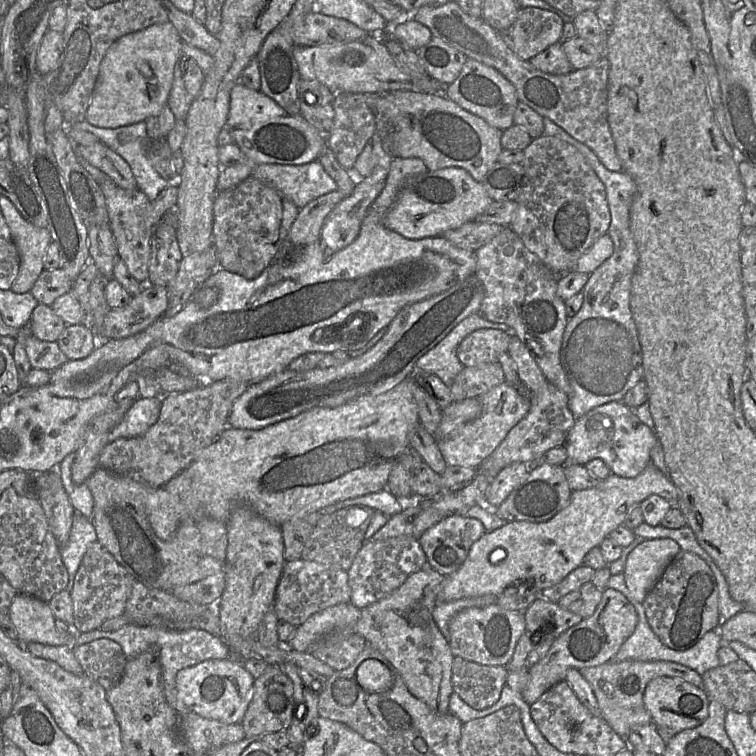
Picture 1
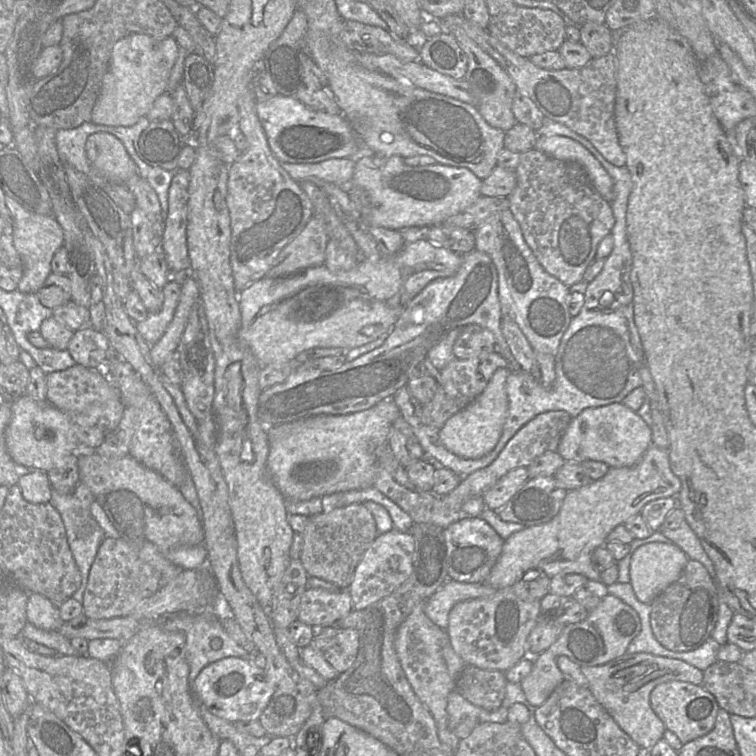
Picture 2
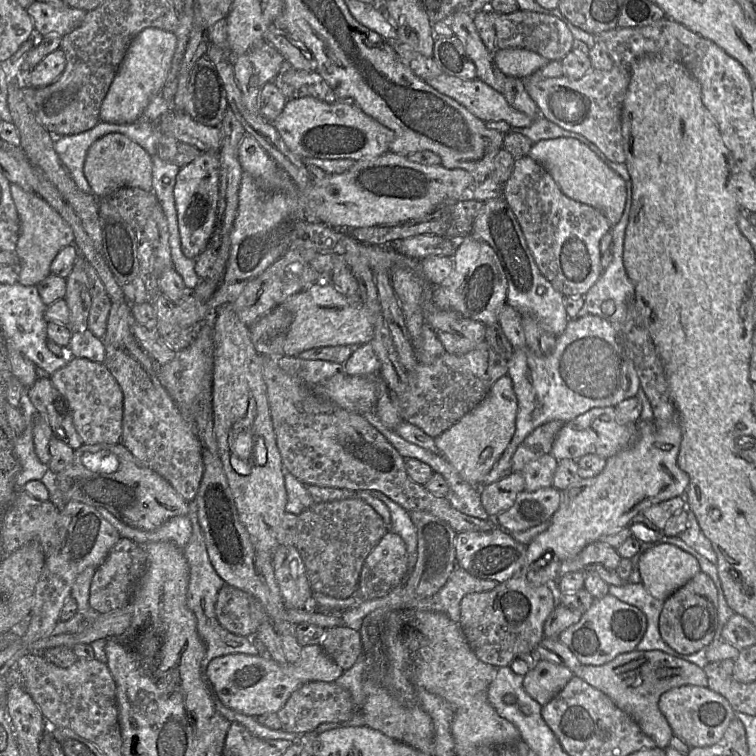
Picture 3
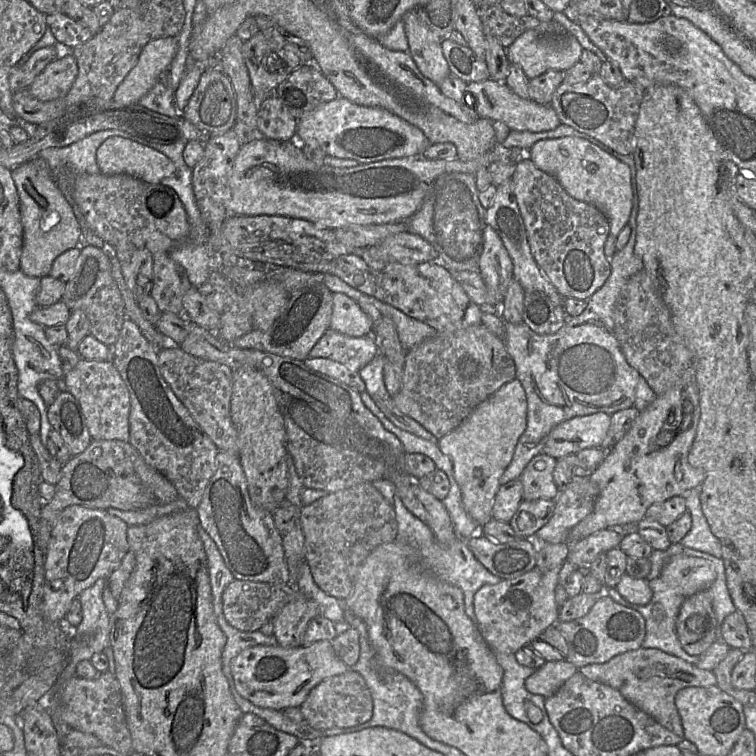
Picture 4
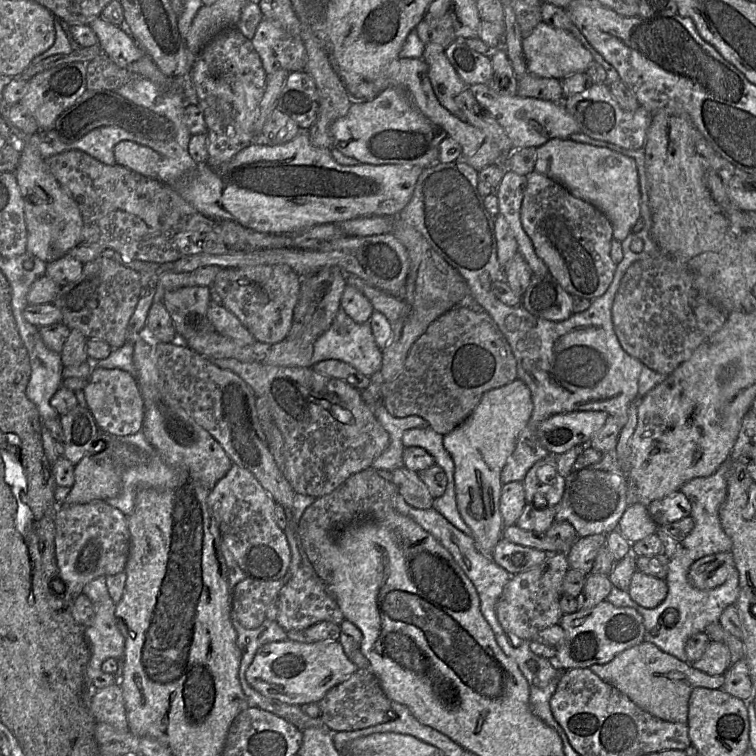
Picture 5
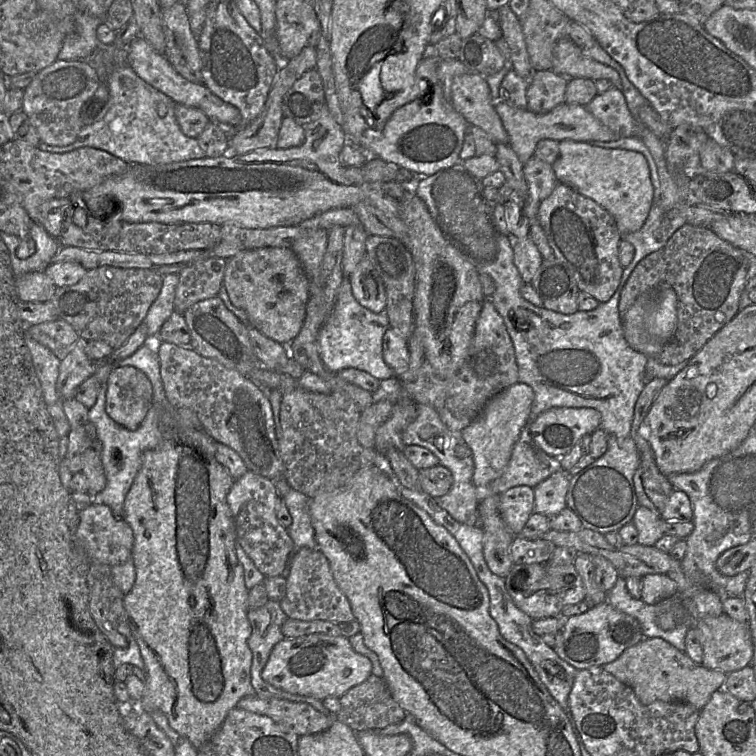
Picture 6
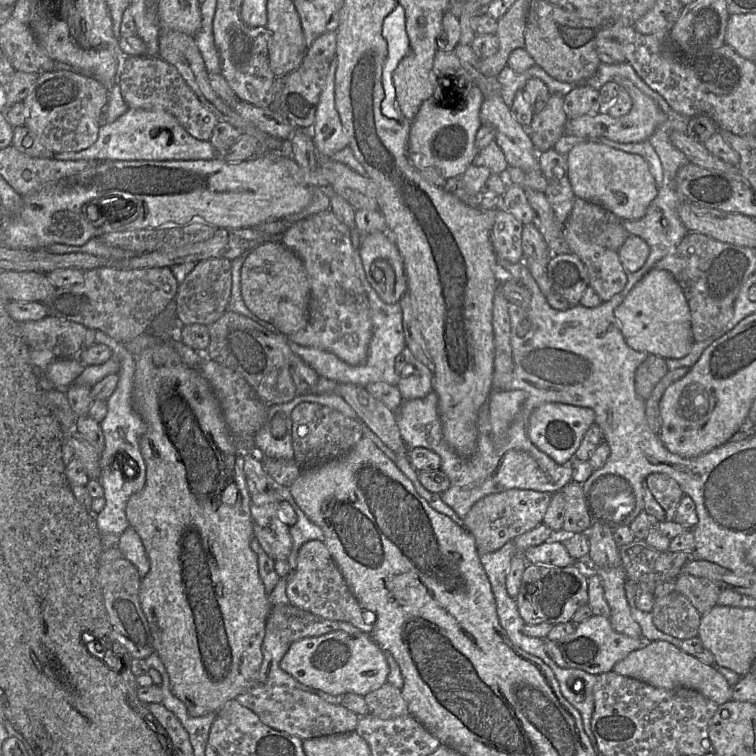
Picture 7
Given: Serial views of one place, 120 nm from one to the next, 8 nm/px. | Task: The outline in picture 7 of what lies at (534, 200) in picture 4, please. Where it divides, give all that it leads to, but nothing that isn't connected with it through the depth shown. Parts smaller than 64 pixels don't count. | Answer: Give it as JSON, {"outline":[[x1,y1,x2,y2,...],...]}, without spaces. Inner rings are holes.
{"outline":[[571,213,563,223,563,237,570,253,577,255,585,264,589,286,597,292,602,302,610,301,624,289,627,274,618,252,593,243]]}

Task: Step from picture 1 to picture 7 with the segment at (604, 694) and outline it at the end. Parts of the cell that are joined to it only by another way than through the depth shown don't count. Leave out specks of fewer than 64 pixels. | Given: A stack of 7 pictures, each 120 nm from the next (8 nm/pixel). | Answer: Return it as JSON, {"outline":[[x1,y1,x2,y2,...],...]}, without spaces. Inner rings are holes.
{"outline":[[662,640,646,641,641,648,632,651,617,662,613,667,613,671,657,688,674,689,686,687,693,689,718,705,732,699,732,687,715,665,705,664,675,645]]}

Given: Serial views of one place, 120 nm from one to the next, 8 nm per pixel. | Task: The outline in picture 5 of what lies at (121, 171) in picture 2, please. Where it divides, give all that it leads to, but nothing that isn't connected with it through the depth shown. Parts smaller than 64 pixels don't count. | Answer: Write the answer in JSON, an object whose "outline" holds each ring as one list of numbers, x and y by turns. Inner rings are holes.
{"outline":[[129,140,115,145,114,158,117,165,153,179,157,178,158,165,163,160,153,149]]}

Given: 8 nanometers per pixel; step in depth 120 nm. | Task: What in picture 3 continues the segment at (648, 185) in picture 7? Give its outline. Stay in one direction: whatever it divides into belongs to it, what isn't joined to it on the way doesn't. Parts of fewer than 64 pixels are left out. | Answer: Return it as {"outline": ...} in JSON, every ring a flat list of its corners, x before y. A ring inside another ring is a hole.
{"outline":[[570,137,540,140,533,143,528,155,547,170,567,197,598,209,611,226,619,222,626,203,625,182,584,143]]}

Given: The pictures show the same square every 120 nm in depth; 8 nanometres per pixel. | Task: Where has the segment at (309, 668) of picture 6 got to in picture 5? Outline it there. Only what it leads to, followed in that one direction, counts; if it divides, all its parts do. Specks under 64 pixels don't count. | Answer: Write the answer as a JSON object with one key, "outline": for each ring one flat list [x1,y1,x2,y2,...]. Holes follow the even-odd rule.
{"outline":[[287,639,261,646,245,677,253,689,267,698,301,706,318,703,331,688,347,680,357,669,338,640,303,643]]}

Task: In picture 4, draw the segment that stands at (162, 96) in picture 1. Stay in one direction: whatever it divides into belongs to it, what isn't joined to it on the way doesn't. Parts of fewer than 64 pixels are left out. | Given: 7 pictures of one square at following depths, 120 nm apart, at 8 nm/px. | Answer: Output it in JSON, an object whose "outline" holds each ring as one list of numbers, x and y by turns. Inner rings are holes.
{"outline":[[162,37,148,42,136,65,117,87,112,107,125,107,139,100,155,85,170,66,177,49,175,37]]}

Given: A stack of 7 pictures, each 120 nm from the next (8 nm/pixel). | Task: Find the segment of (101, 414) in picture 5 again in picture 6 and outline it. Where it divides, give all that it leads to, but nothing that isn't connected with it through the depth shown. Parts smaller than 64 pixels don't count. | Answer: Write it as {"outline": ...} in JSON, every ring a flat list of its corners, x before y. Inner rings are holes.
{"outline":[[115,366,106,387,105,411,117,424,136,430,152,403,152,386,146,375,130,366]]}

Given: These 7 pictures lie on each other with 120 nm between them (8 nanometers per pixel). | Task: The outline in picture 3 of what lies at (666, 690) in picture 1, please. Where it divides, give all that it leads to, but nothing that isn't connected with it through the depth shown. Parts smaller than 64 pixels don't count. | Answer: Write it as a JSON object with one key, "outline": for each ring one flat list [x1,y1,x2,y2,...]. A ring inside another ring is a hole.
{"outline":[[684,685,672,688,660,696,658,706,667,719,673,735,691,748,716,744,736,717,736,712,726,698,708,687,701,686]]}

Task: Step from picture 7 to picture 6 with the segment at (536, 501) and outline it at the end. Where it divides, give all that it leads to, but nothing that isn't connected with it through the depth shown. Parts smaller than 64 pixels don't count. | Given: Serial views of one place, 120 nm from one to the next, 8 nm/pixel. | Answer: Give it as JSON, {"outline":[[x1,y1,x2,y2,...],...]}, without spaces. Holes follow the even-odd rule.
{"outline":[[516,486,499,495,498,510,506,528,519,534,534,513,534,489]]}

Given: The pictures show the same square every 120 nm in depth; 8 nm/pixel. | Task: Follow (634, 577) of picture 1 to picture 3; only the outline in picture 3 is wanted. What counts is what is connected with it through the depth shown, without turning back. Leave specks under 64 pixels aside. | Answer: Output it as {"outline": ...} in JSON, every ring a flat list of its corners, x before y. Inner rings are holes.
{"outline":[[668,543,646,550,638,561,638,569,645,589,662,601,701,571,692,555]]}

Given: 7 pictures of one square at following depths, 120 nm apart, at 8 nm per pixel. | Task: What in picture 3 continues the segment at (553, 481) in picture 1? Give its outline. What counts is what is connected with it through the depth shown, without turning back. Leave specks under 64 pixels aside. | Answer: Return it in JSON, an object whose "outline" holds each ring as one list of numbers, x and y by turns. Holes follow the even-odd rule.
{"outline":[[554,486,535,491,521,491,513,506,498,514,493,520,506,532,526,531,544,523,559,507,561,492]]}

